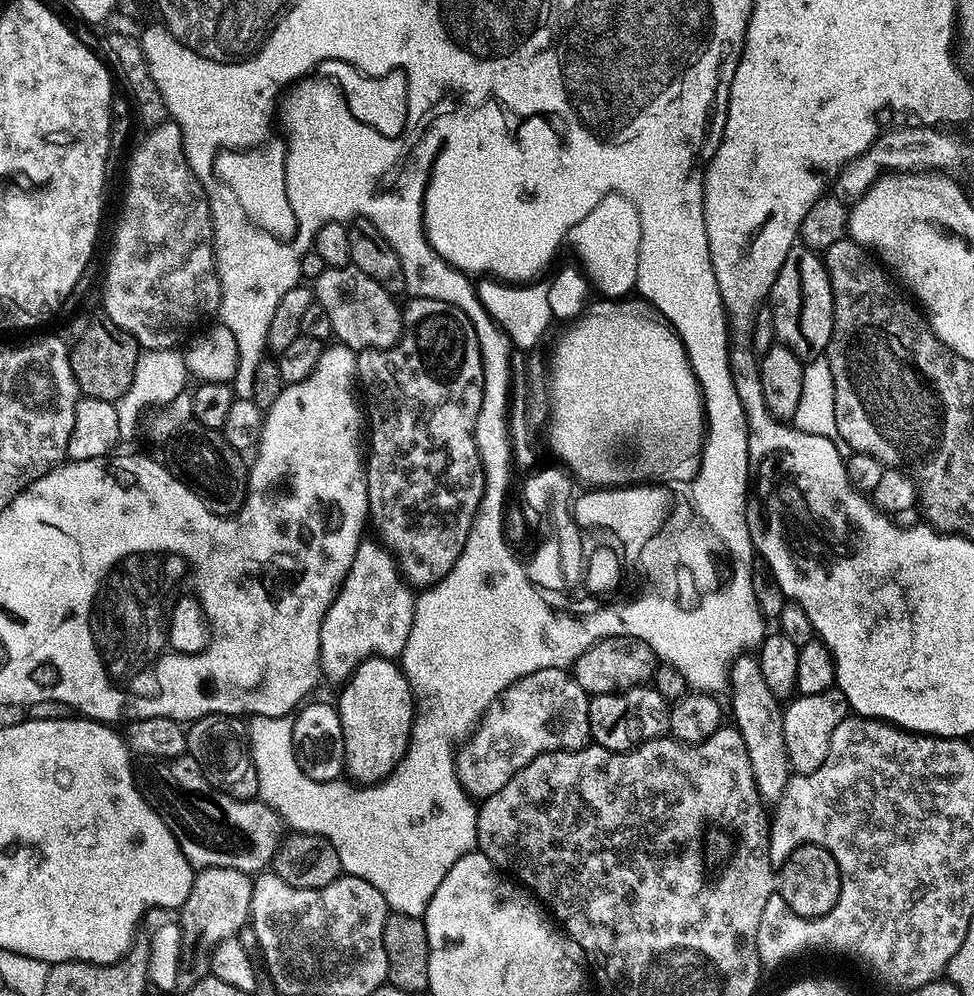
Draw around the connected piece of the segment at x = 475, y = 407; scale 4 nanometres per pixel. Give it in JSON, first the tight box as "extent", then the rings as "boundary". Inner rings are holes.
{"extent":[356,296,484,590],"boundary":[[[417,296],[415,298],[409,299],[403,305],[402,315],[404,317],[404,333],[400,336],[400,341],[396,343],[392,348],[362,348],[357,351],[356,354],[356,374],[359,383],[362,385],[362,396],[366,401],[366,420],[370,425],[370,447],[366,452],[366,471],[368,474],[368,513],[370,515],[370,524],[372,522],[373,526],[376,527],[375,535],[379,537],[385,548],[392,553],[396,558],[397,565],[400,570],[401,576],[408,581],[409,585],[413,589],[423,590],[425,588],[432,587],[443,578],[446,574],[450,574],[450,570],[454,566],[454,562],[458,562],[458,554],[462,554],[462,546],[466,546],[466,538],[470,534],[470,526],[474,522],[476,517],[476,511],[478,506],[482,502],[484,497],[484,467],[480,461],[480,455],[478,454],[478,446],[476,445],[476,439],[474,438],[474,426],[478,422],[478,410],[482,410],[482,390],[484,389],[484,371],[482,370],[482,354],[480,353],[480,347],[478,346],[478,338],[474,334],[474,326],[470,322],[470,318],[466,318],[466,314],[462,314],[462,310],[458,310],[452,304],[447,304],[446,302],[438,302],[434,298],[422,298]]]}

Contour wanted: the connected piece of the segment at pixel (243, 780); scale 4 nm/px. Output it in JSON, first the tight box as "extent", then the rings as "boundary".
{"extent":[187,716,258,800],"boundary":[[[204,716],[187,725],[187,755],[198,762],[202,774],[219,792],[235,800],[251,800],[258,793],[258,774],[254,770],[252,749],[245,736],[246,728],[239,719],[226,716]]]}

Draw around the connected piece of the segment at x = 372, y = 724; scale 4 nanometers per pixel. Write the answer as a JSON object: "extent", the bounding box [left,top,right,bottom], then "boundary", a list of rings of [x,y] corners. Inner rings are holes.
{"extent":[338,656,414,785],"boundary":[[[369,656],[353,670],[339,692],[338,711],[344,735],[344,767],[347,775],[361,785],[379,782],[395,768],[396,763],[404,757],[404,751],[408,749],[408,738],[412,734],[414,719],[414,689],[405,676],[403,667],[395,659]]]}

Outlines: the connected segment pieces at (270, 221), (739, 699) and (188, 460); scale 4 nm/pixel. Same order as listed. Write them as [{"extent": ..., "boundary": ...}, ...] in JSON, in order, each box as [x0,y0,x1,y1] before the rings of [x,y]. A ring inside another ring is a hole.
[{"extent":[214,138,296,242],"boundary":[[[272,138],[255,148],[221,151],[214,165],[214,176],[238,198],[238,206],[242,206],[255,227],[263,229],[269,237],[277,236],[280,239],[277,241],[288,242],[295,237],[296,222],[287,197],[286,148],[281,141],[280,144]]]},{"extent":[730,655,790,802],"boundary":[[[751,655],[737,657],[730,665],[730,693],[732,692],[732,716],[734,727],[742,734],[746,750],[750,754],[750,766],[754,774],[760,799],[775,802],[782,798],[782,790],[790,775],[786,742],[784,741],[784,713],[781,701],[777,700],[762,678],[762,670]]]},{"extent":[162,422,249,516],"boundary":[[[184,422],[167,437],[162,463],[216,516],[235,516],[248,497],[249,465],[241,453],[226,442],[219,428],[207,428],[195,422]]]}]

